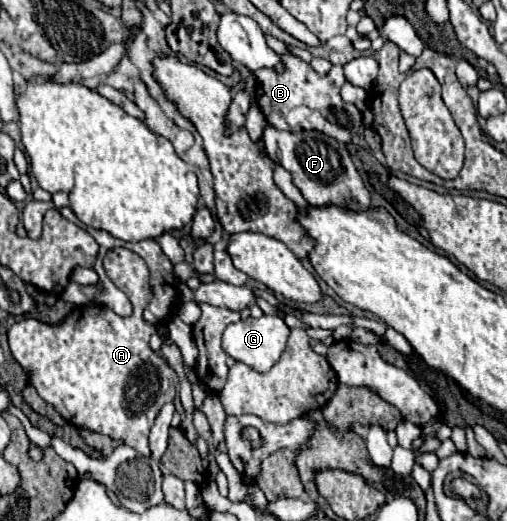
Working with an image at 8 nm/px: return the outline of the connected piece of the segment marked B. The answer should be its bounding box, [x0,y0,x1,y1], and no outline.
[255,55,363,143]

